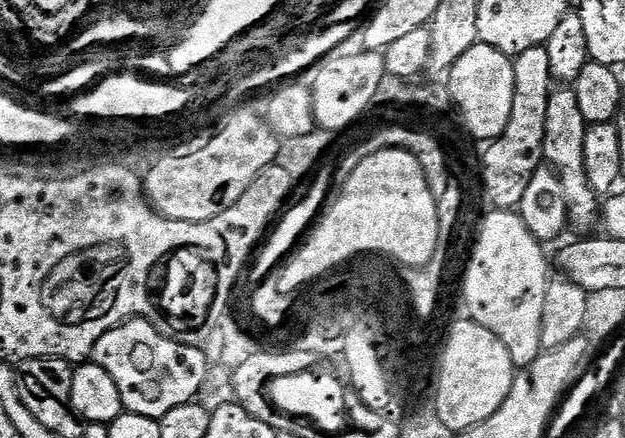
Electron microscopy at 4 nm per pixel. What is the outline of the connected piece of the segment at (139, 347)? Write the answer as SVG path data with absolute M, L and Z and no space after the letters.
M138 318L124 320L113 330L106 332L95 343L93 360L105 370L109 370L109 378L117 382L117 390L121 390L121 402L126 411L158 421L162 420L165 414L169 414L169 410L182 404L190 404L198 397L195 395L198 394L199 387L206 382L207 369L209 369L202 347L183 345L178 340L163 337L149 321Z

